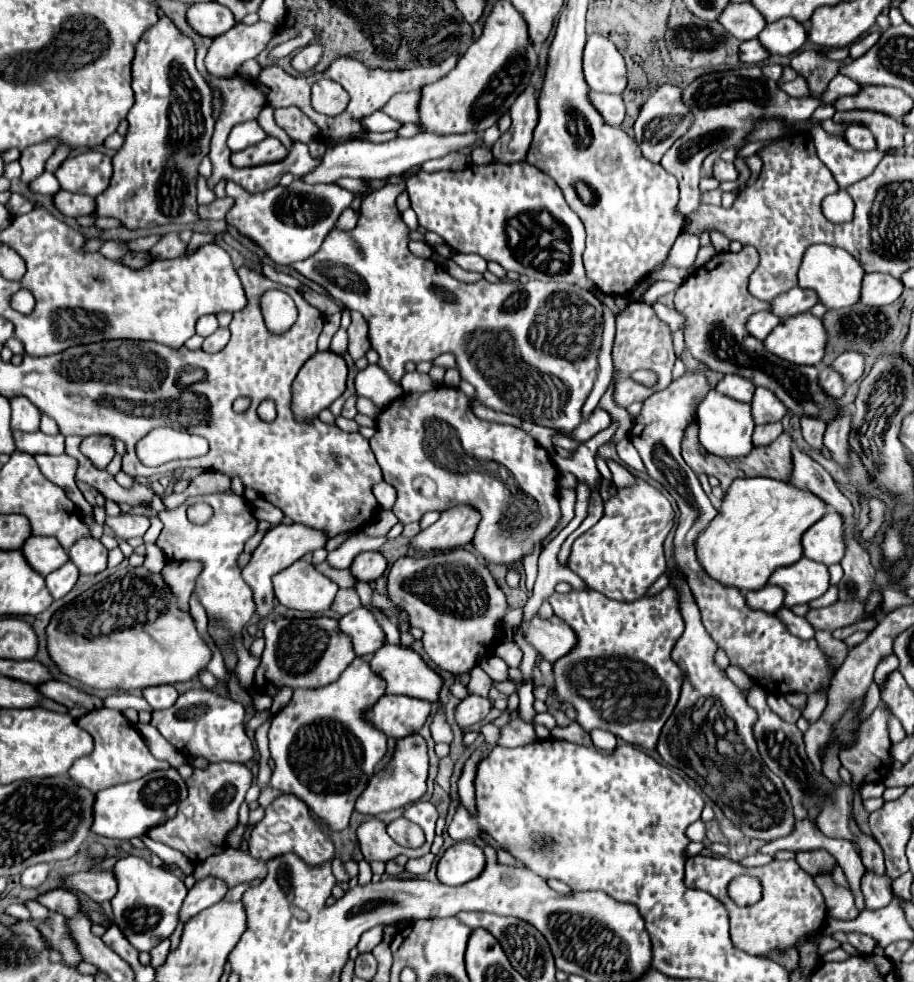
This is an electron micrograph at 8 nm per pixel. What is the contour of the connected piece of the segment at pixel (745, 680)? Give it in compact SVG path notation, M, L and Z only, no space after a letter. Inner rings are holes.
M729 666L725 672L727 672L727 676L731 676L731 678L733 678L733 682L735 682L741 690L747 690L747 688L751 688L751 686L753 686L753 680L751 680L745 672L741 672L739 668Z

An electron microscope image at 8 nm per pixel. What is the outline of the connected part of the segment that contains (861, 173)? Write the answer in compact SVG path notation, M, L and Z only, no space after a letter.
M821 106L815 116L811 118L811 128L809 134L813 138L813 144L817 148L817 154L821 162L831 170L839 186L849 186L865 176L869 176L881 158L885 156L881 150L869 150L869 152L859 152L851 150L849 144L845 144L843 136L831 136L821 128L821 118L831 118L833 106Z

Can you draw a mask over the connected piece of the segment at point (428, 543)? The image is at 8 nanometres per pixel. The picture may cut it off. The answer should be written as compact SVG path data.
M459 504L445 512L441 512L441 518L429 526L427 530L421 530L411 544L419 550L453 550L459 546L465 546L473 540L477 524L481 520L481 514L469 506Z

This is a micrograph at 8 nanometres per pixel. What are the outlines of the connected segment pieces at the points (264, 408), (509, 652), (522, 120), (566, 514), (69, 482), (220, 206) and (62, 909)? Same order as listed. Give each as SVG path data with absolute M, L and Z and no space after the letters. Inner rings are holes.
M263 400L263 402L259 404L259 408L257 408L257 414L259 414L259 418L265 420L265 422L275 420L275 416L277 416L275 402L273 402L273 400Z
M503 642L497 646L497 656L503 658L511 668L519 668L521 660L523 660L523 652L519 650L519 646L515 642Z
M529 86L511 106L511 128L493 146L493 158L501 164L521 162L527 156L537 126L537 92Z
M563 488L560 489L560 499L561 502L561 518L559 518L559 522L557 522L557 526L555 526L555 530L551 532L551 536L545 540L545 546L561 532L561 528L565 528L567 526L567 522L572 520L574 517L574 508L576 502L576 492L571 488Z
M67 454L61 456L35 456L41 472L57 486L61 486L67 494L67 498L73 500L73 504L79 508L81 514L89 516L93 514L93 506L83 498L81 490L75 484L75 460L71 460Z
M229 196L217 198L209 206L199 206L199 216L203 216L203 220L225 220L231 206L233 206L233 200Z
M65 888L47 890L47 892L43 892L43 894L37 896L37 902L43 904L47 910L59 912L59 914L63 914L67 918L73 918L79 912L77 898L69 890L65 890Z

